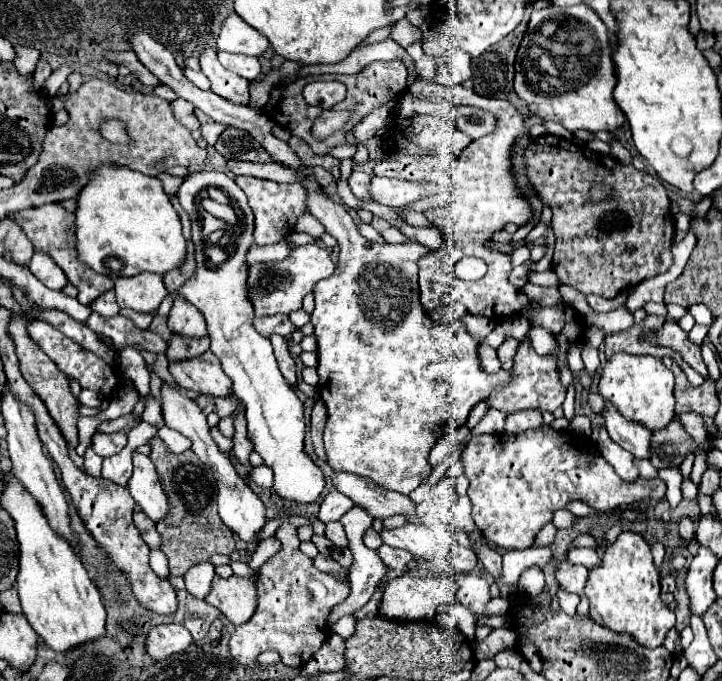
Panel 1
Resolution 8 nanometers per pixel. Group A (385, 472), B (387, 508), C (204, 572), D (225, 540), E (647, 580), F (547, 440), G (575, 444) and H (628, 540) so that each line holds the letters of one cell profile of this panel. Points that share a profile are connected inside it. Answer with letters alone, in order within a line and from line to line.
A
B
C
D
E H
F G

